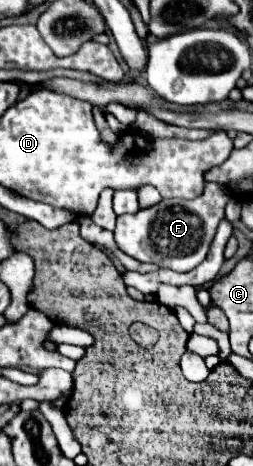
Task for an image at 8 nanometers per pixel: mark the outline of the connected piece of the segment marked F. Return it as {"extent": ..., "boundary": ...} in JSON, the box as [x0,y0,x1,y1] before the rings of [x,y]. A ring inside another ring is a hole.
{"extent":[114,183,228,271],"boundary":[[[206,183],[202,195],[192,201],[186,199],[162,199],[158,205],[140,209],[134,215],[118,217],[114,237],[118,247],[144,263],[156,263],[174,271],[190,271],[208,255],[216,227],[224,217],[228,203],[228,191],[220,183]]]}

